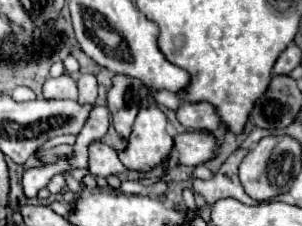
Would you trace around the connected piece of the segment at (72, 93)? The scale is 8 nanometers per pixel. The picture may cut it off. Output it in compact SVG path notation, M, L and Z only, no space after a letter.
M64 73L60 77L48 77L42 85L44 99L78 99L76 81Z

